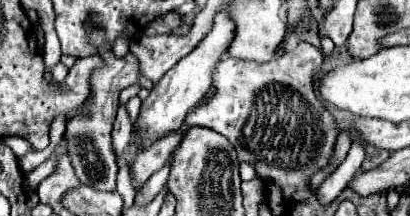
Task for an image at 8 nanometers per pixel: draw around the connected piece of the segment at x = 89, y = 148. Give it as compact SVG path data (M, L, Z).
M96 33L96 45L100 45L100 57L104 59L104 67L96 69L92 75L92 117L82 119L80 115L76 115L68 125L66 125L66 137L68 137L68 157L72 161L72 167L76 169L76 177L80 179L82 185L86 187L94 187L98 191L114 191L116 189L116 173L118 173L118 165L116 165L116 155L112 153L112 139L110 139L110 131L112 131L112 121L116 117L116 103L118 103L118 95L124 87L132 85L132 83L140 83L142 88L151 90L154 84L142 79L138 75L138 59L128 53L124 59L116 59L112 49L108 49L108 45L104 45L104 37L100 37L100 33Z

